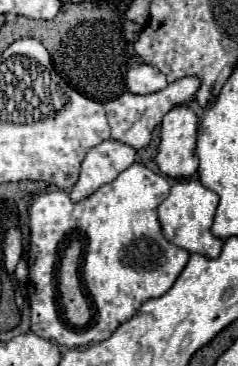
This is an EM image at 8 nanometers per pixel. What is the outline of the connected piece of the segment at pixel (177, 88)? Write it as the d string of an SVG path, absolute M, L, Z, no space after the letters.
M181 78L181 80L175 80L173 84L169 84L165 90L159 90L159 92L153 92L153 94L145 94L145 96L137 96L137 94L131 94L131 92L125 92L123 96L111 100L105 104L105 112L107 112L107 120L109 120L109 126L111 126L111 138L121 142L121 144L127 144L135 150L143 150L149 146L151 142L151 132L155 130L155 126L161 124L163 116L177 104L185 104L193 98L193 94L197 92L197 86L201 86L197 82L197 78Z

